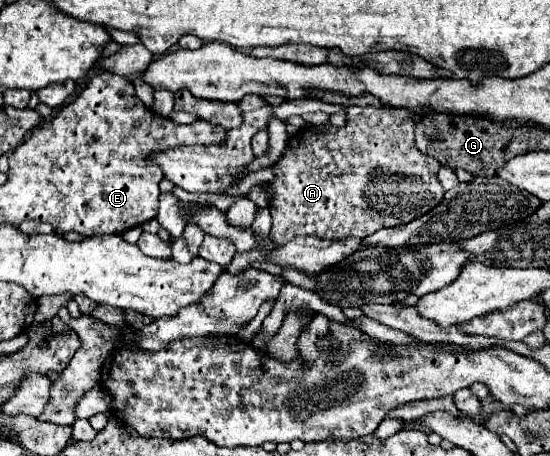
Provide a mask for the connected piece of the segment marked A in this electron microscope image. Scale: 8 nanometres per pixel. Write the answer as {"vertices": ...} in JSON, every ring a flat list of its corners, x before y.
{"vertices":[[348,108,348,122,344,128,336,128,332,124,326,124,326,126,304,126,300,128,290,140,288,140,288,146,284,150,284,154,280,156,280,160,272,166,274,170,274,178,268,182,270,186,270,214,272,214,272,240,276,242,276,246,282,246,282,244,288,244,292,238,296,236,320,236,320,238,330,238,330,240,338,240,338,238,346,238,346,236,356,236,356,238,366,238,370,234,374,234,376,230,380,228,392,228,392,226,400,226,400,224,406,224,418,216,424,214,424,208,430,210,432,206,436,206,434,198,430,196,444,196,444,188,438,180,438,168,440,168,440,162,428,154,422,154,416,144,414,144,414,126,416,122,420,120,418,114,406,110,406,108,394,108,394,110,386,110,386,112,378,112,374,108]]}

